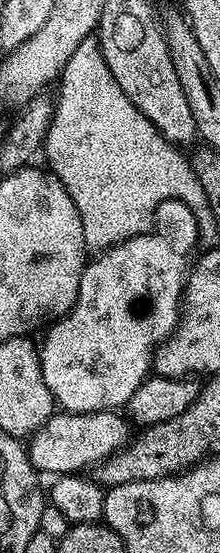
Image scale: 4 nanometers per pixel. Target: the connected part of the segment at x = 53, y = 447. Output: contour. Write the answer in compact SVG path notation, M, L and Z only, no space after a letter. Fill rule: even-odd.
M116 411L54 413L27 440L28 459L37 472L49 471L52 477L80 473L121 450L130 439L128 427L129 420Z

